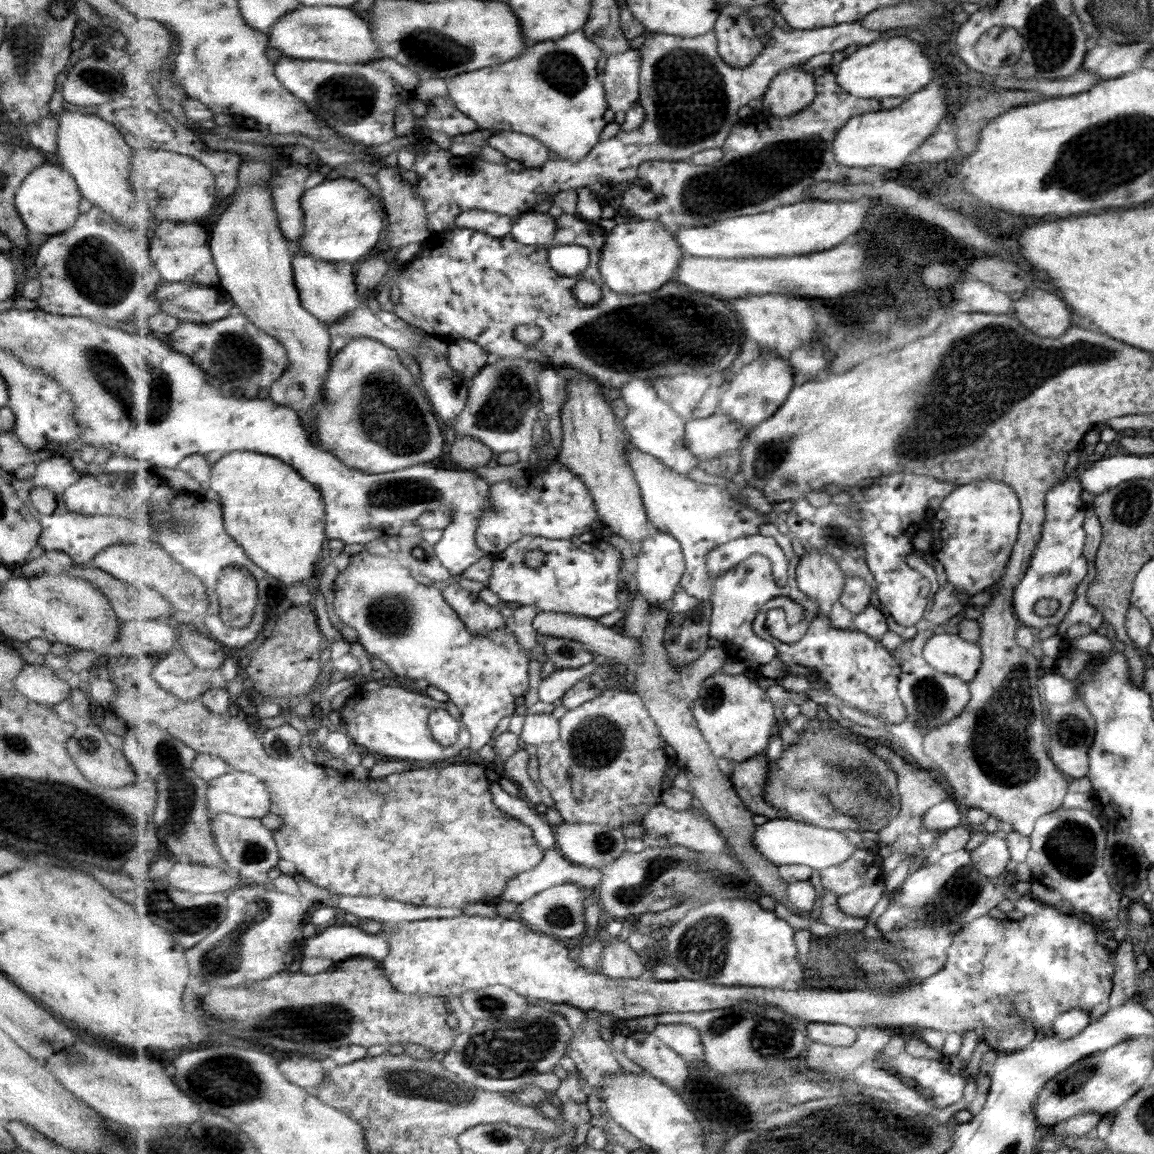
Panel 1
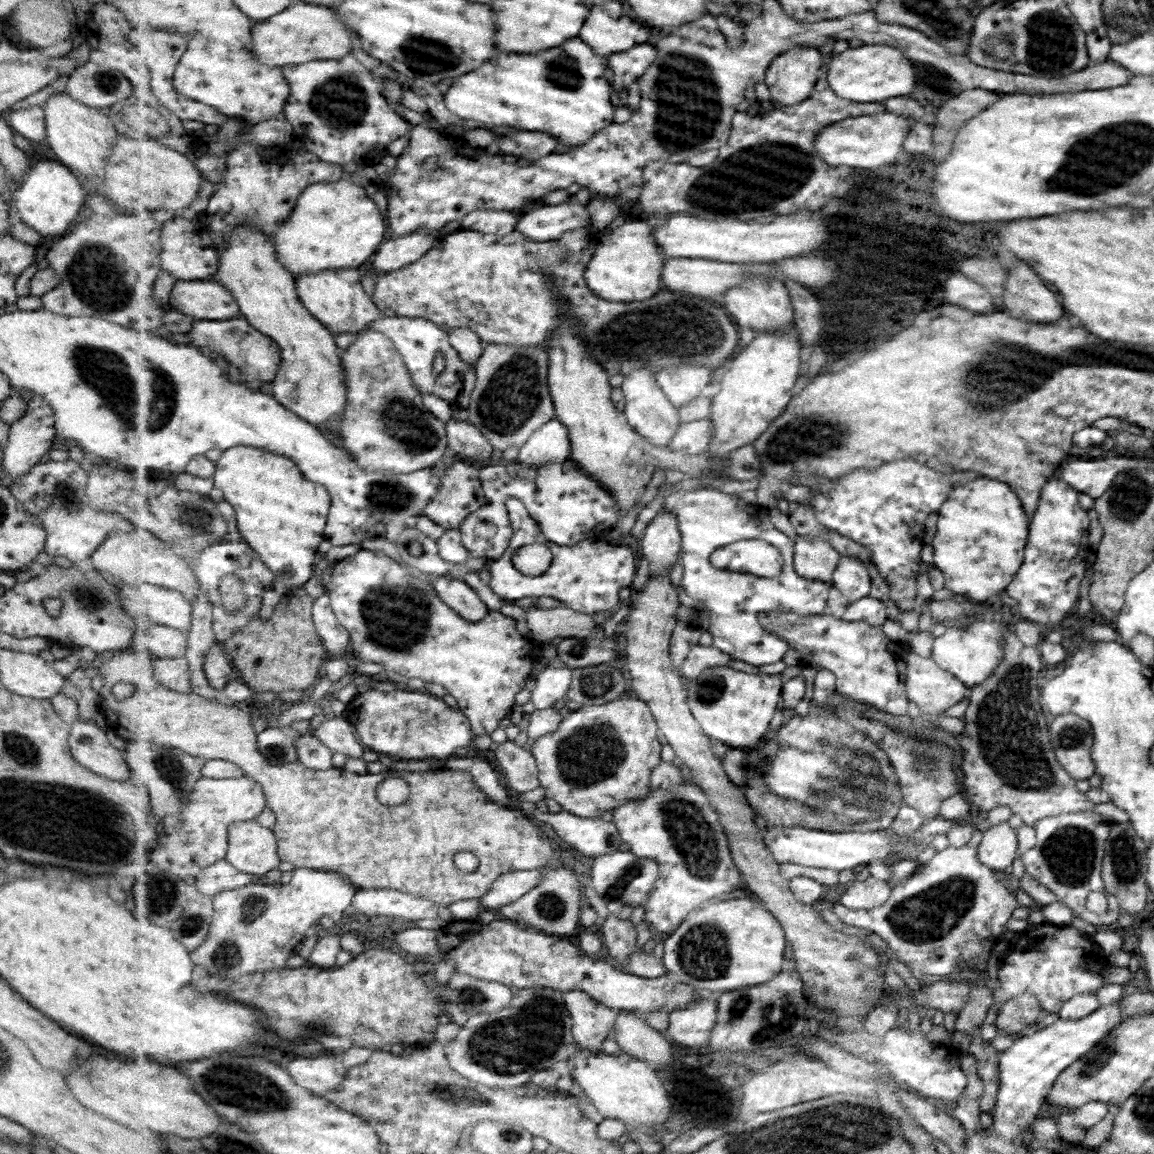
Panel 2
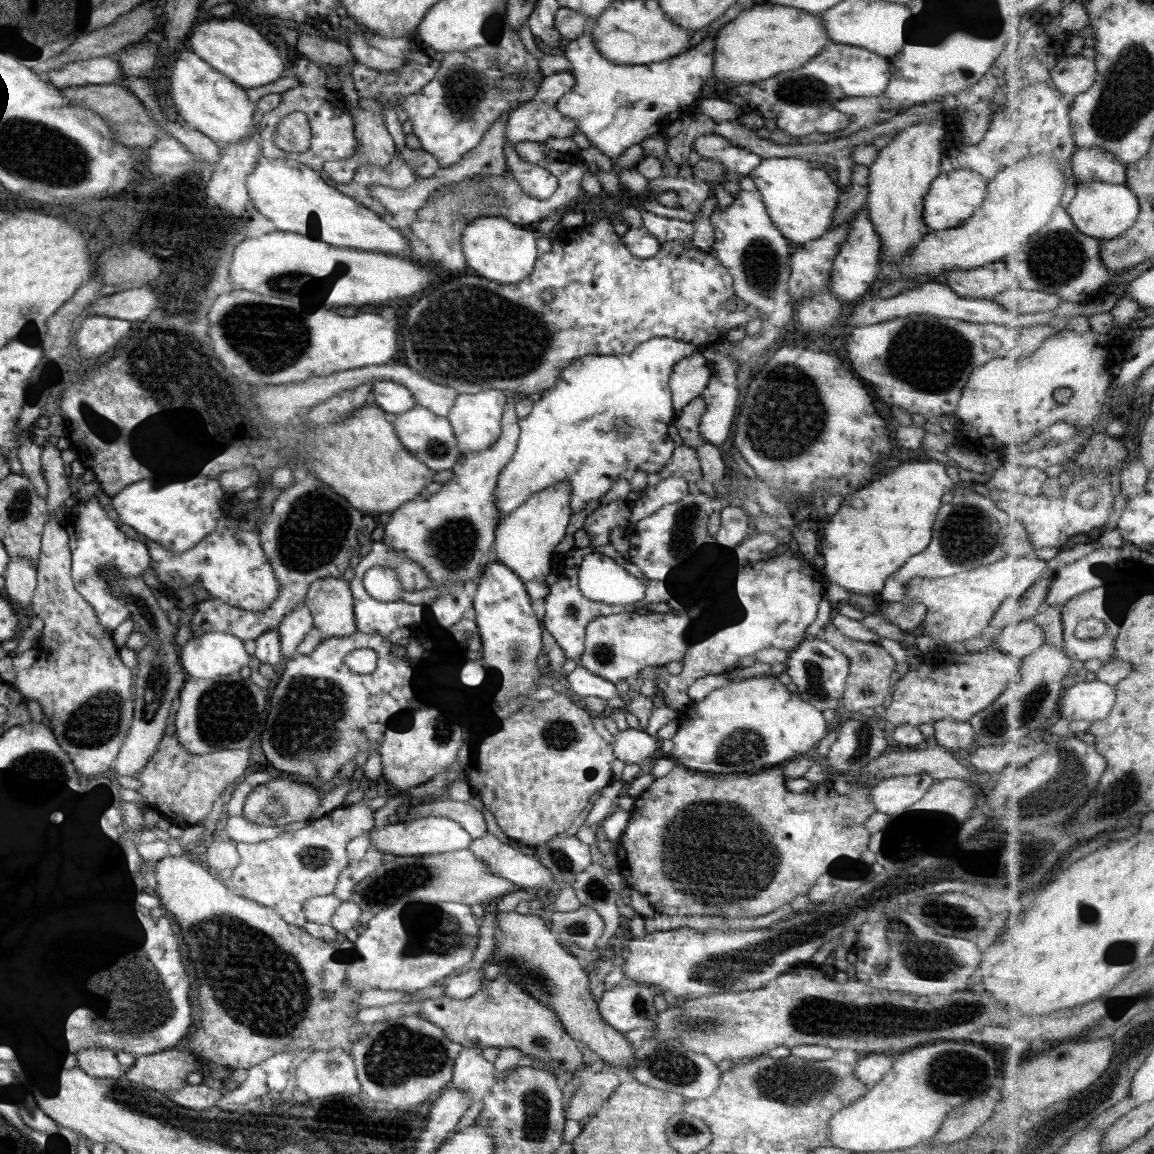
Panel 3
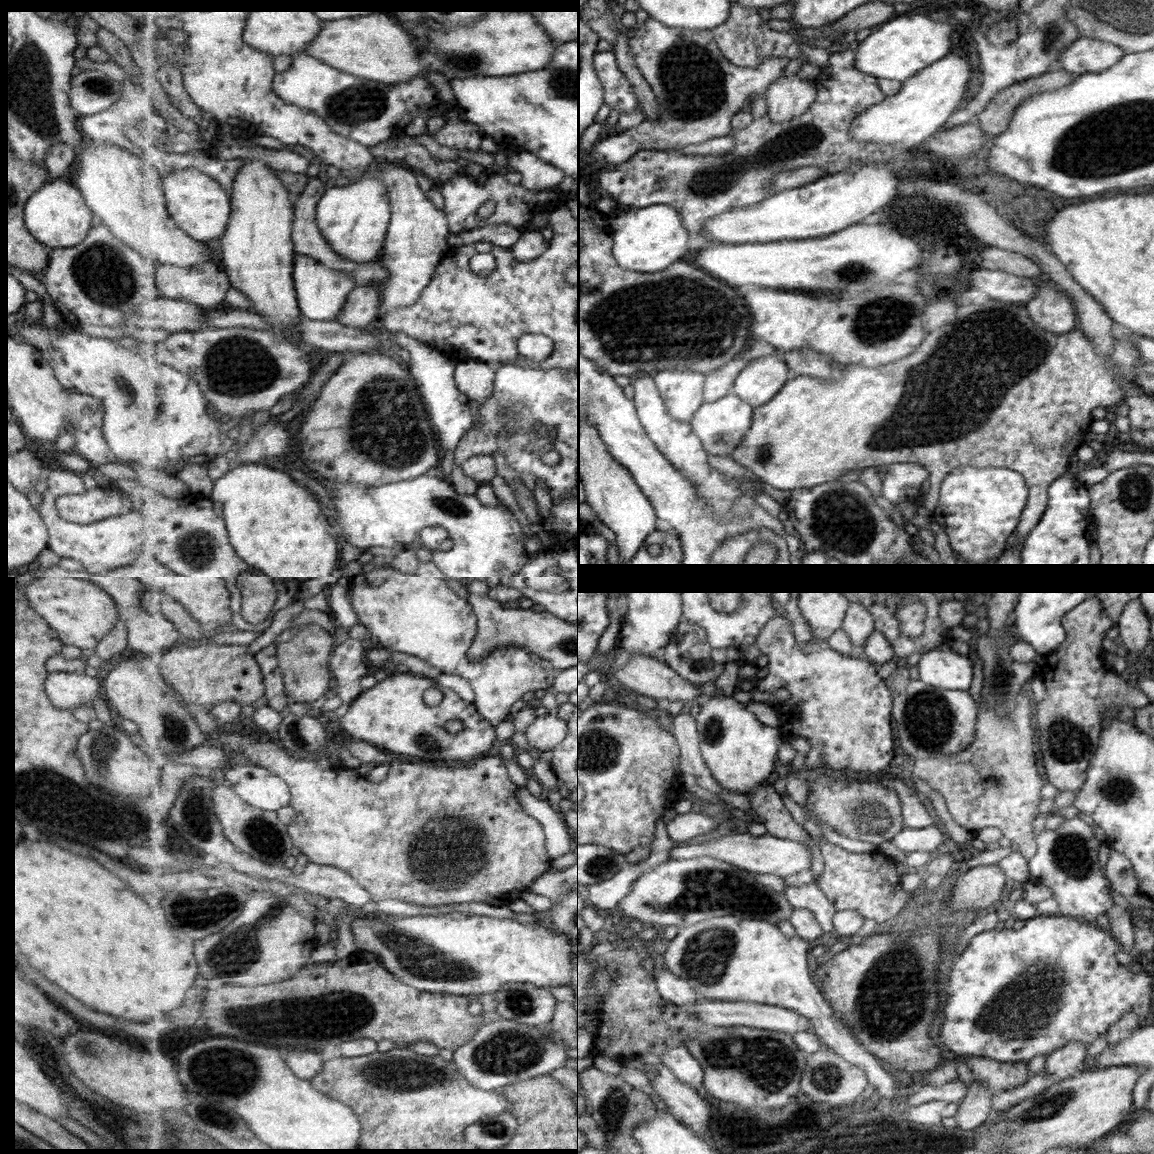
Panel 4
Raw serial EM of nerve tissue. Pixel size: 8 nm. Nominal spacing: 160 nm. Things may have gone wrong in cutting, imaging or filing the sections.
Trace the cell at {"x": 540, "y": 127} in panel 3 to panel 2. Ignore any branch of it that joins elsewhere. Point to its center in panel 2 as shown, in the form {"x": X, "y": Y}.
{"x": 630, "y": 66}

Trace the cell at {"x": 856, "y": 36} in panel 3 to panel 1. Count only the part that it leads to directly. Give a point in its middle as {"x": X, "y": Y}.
{"x": 263, "y": 7}

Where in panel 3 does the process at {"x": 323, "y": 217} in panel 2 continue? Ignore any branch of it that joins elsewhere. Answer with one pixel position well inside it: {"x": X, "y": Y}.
{"x": 797, "y": 199}

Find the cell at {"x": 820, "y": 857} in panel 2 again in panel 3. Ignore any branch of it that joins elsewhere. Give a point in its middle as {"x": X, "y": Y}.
{"x": 430, "y": 835}

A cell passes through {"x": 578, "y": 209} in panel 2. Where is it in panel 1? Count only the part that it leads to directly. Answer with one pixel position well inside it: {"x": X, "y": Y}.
{"x": 533, "y": 229}

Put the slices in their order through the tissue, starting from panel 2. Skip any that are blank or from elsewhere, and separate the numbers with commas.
2, 1, 4, 3

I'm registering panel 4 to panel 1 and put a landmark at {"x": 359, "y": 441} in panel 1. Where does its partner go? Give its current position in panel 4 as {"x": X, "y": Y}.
{"x": 366, "y": 452}

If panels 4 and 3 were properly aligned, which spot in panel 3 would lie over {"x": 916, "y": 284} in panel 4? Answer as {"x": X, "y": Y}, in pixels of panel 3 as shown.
{"x": 239, "y": 298}

